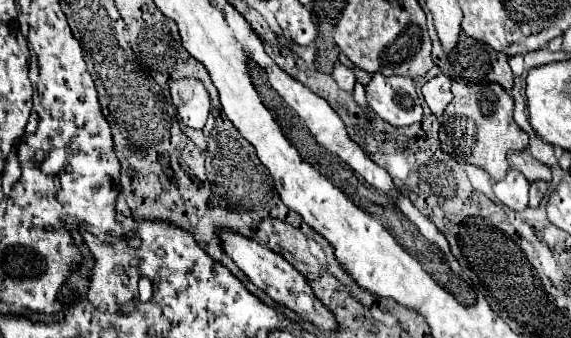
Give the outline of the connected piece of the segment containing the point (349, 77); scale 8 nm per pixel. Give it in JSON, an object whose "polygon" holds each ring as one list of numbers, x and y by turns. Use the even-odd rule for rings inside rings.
{"polygon":[[337,64,335,66,335,70,333,70,333,78,337,80,337,84,343,88,343,90,347,90,347,92,353,92,353,84,355,84,355,74,353,74,353,70,349,68,349,66,345,66,345,64]]}

